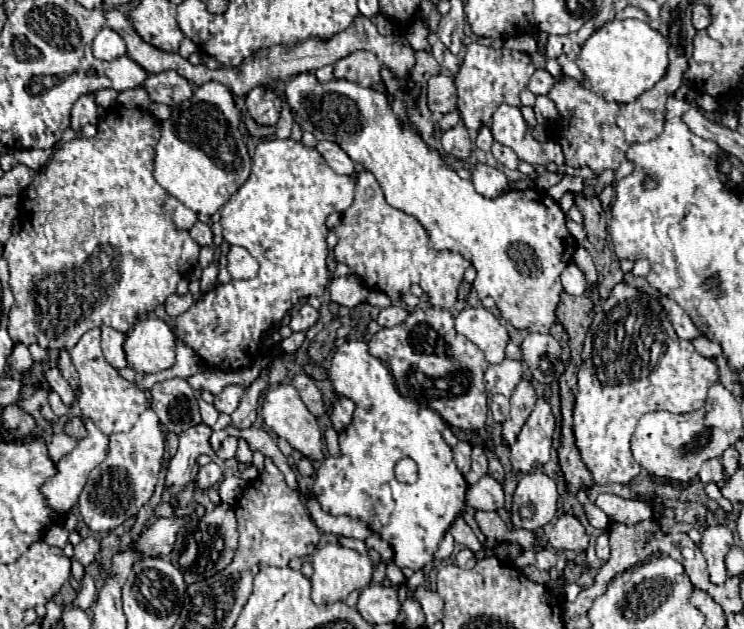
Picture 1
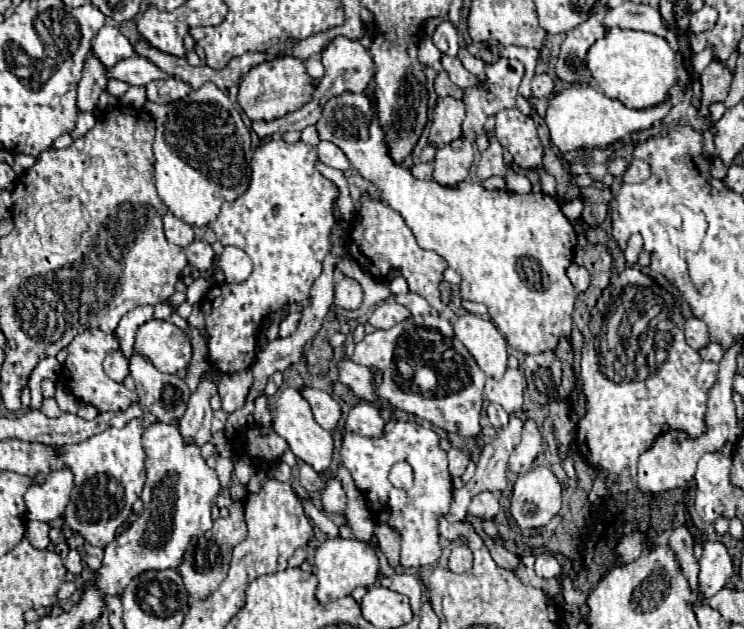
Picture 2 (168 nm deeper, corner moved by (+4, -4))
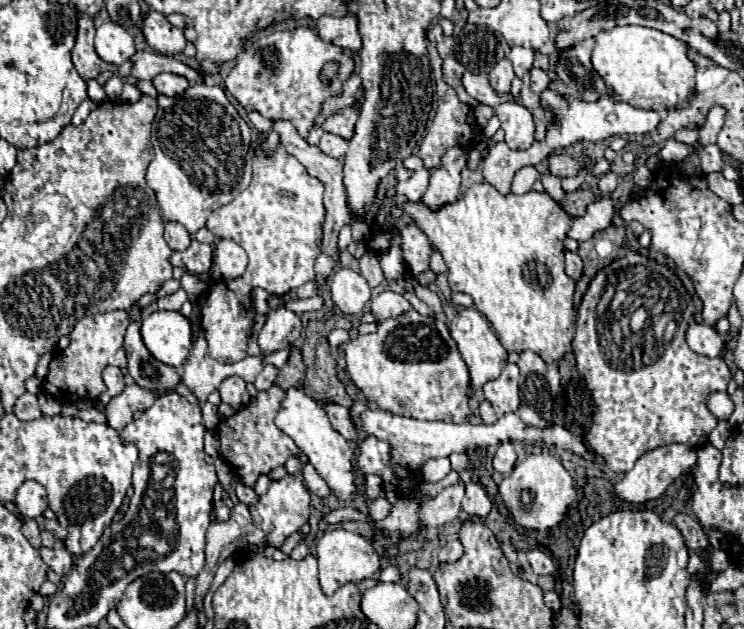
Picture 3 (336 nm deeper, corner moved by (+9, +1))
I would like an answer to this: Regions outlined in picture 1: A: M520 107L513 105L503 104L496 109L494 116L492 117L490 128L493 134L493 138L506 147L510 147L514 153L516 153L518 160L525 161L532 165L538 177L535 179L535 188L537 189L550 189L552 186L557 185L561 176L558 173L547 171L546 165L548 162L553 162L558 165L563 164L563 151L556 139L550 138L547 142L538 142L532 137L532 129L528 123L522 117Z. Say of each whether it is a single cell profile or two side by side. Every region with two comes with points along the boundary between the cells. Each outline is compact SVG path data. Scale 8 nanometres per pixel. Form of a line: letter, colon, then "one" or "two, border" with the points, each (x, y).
A: one

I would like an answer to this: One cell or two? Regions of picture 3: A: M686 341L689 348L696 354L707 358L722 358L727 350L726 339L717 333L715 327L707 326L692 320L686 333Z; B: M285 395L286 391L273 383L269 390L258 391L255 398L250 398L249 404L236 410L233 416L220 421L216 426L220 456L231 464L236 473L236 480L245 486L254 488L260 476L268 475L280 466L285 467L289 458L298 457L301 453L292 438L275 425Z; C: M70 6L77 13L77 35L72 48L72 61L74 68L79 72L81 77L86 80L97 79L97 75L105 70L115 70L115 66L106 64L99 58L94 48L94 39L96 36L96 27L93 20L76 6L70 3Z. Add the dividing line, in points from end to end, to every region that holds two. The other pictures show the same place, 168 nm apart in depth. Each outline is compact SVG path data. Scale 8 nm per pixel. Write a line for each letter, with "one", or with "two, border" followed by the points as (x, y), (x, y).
A: one
B: one
C: one

